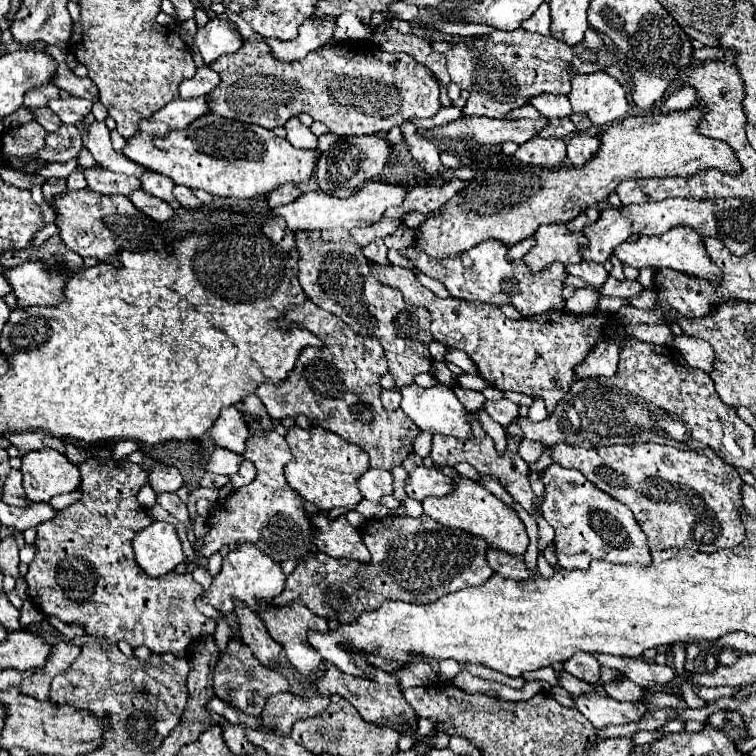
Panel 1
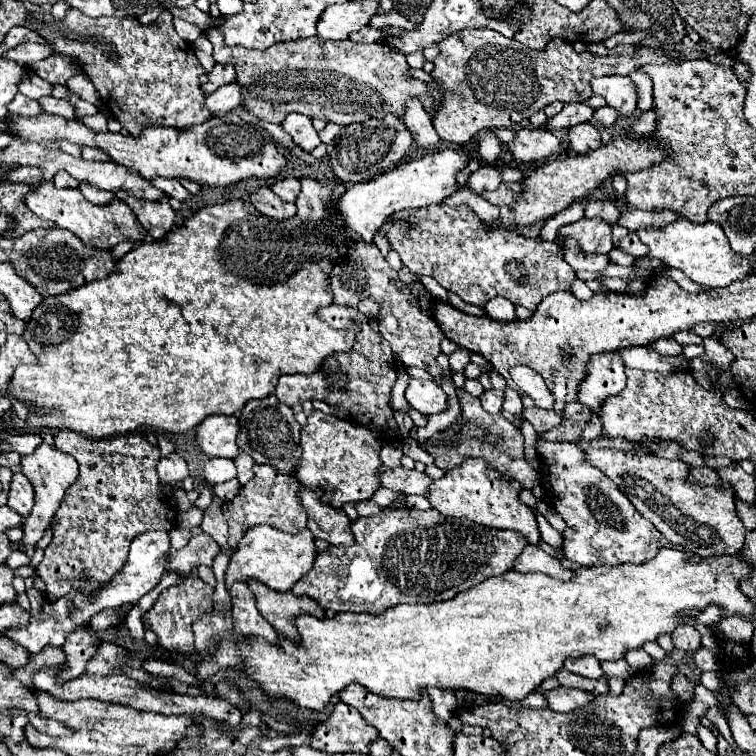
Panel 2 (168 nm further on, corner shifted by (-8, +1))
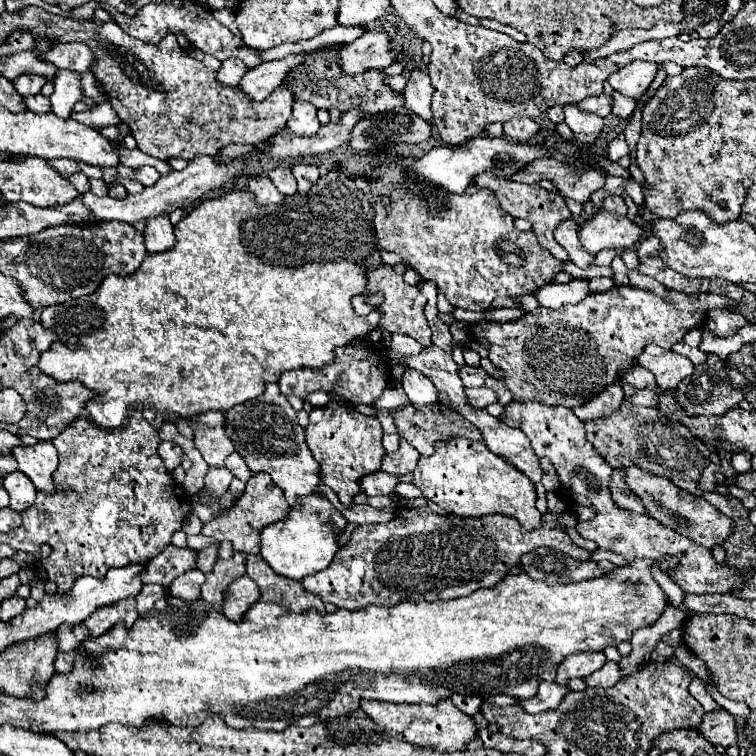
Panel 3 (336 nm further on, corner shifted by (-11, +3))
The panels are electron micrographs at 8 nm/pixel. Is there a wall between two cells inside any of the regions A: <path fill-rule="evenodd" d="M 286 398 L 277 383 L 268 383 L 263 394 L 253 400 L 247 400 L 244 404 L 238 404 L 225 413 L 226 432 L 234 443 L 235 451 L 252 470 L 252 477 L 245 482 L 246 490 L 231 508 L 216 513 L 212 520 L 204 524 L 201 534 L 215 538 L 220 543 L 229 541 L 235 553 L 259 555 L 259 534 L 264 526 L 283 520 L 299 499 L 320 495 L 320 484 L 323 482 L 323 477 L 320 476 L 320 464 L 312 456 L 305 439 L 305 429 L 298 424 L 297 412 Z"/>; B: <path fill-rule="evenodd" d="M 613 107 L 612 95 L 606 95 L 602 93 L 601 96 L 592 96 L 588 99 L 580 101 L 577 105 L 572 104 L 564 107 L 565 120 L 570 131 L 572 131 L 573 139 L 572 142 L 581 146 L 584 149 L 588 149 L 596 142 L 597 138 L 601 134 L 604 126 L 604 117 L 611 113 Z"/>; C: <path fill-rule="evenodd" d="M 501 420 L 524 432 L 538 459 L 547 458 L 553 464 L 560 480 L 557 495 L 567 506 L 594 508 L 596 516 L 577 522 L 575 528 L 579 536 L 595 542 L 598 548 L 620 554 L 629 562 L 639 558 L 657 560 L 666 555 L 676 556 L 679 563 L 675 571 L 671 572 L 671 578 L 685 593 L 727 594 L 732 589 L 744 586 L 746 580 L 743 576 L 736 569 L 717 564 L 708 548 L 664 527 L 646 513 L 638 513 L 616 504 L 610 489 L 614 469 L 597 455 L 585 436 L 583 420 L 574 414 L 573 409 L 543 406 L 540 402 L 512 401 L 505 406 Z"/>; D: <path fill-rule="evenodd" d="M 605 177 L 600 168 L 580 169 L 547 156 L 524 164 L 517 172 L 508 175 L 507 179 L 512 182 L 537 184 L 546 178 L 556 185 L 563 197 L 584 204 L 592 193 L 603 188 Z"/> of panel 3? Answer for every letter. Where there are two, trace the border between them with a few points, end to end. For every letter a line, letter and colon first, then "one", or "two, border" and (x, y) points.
A: two, border (252, 473), (255, 471), (265, 471), (280, 489), (284, 498), (292, 505)
B: two, border (576, 107), (582, 111), (596, 113), (603, 119)
C: one
D: one

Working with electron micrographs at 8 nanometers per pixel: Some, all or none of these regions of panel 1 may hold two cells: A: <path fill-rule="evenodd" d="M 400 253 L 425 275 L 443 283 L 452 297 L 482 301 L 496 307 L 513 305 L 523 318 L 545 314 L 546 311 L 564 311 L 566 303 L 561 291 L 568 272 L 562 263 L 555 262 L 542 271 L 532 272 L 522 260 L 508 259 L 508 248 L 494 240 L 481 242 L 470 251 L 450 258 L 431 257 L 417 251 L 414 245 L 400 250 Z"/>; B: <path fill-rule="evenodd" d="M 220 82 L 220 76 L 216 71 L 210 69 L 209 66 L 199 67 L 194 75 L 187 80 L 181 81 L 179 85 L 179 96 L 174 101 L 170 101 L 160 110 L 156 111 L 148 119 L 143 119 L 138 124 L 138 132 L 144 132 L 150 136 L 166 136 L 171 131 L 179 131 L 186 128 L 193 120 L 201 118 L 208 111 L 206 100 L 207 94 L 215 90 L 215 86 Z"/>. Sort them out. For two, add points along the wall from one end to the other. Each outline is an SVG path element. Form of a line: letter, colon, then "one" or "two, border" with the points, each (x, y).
A: one
B: two, border (205, 96), (201, 95), (187, 99), (178, 98)

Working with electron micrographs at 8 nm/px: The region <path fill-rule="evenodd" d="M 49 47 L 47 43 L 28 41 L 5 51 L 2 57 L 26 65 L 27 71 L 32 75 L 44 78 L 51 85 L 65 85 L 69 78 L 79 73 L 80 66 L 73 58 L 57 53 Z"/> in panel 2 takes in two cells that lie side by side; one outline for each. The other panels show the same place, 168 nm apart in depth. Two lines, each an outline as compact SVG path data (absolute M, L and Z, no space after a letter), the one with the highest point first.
M28 41L5 51L2 57L21 65L27 65L56 55L55 49L52 50L49 47L47 43L39 44L34 43L34 41Z
M61 53L46 58L46 60L27 64L26 67L27 71L31 72L32 75L44 78L51 85L65 85L69 78L72 78L80 71L80 66L73 58L64 56Z

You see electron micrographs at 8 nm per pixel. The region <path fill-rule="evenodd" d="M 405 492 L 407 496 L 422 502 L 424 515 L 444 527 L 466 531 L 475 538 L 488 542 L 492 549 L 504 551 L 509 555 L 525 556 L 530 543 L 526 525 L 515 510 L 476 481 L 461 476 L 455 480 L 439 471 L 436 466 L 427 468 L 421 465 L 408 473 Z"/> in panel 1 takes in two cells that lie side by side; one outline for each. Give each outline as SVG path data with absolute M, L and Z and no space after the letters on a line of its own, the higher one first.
M421 465L408 473L405 492L407 496L422 502L428 497L443 497L453 493L456 480L437 469Z
M460 476L456 479L453 493L443 497L428 497L422 501L422 506L424 515L444 527L466 531L475 538L488 542L492 549L504 551L509 555L525 556L530 539L527 535L526 525L521 521L519 515L470 478Z

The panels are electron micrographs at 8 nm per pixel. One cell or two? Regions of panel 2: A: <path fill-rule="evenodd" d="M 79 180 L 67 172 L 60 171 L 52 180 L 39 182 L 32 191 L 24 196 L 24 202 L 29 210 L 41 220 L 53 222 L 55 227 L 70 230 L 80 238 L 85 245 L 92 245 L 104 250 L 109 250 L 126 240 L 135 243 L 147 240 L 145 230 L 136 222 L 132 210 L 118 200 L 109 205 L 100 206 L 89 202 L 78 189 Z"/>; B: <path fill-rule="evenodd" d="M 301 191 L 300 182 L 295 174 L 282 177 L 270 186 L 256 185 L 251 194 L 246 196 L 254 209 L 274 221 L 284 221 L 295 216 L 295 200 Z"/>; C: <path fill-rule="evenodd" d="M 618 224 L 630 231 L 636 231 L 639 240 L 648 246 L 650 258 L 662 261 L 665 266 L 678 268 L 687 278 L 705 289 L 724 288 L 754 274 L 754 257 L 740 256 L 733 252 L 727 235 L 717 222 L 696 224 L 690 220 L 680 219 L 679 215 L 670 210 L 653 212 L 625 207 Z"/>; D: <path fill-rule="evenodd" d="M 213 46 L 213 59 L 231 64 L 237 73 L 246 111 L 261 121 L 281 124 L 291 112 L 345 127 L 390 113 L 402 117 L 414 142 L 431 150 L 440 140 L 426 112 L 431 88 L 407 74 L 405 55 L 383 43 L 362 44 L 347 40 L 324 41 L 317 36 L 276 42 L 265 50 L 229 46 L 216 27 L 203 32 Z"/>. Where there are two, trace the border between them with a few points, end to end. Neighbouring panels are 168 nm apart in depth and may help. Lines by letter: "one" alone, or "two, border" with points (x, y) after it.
A: two, border (53, 181), (53, 184), (59, 188), (77, 188)
B: two, border (271, 187), (279, 197), (293, 203)
C: two, border (679, 219), (675, 219), (660, 228), (640, 228), (635, 230)
D: two, border (425, 102), (416, 96), (412, 96), (404, 104), (402, 117)

